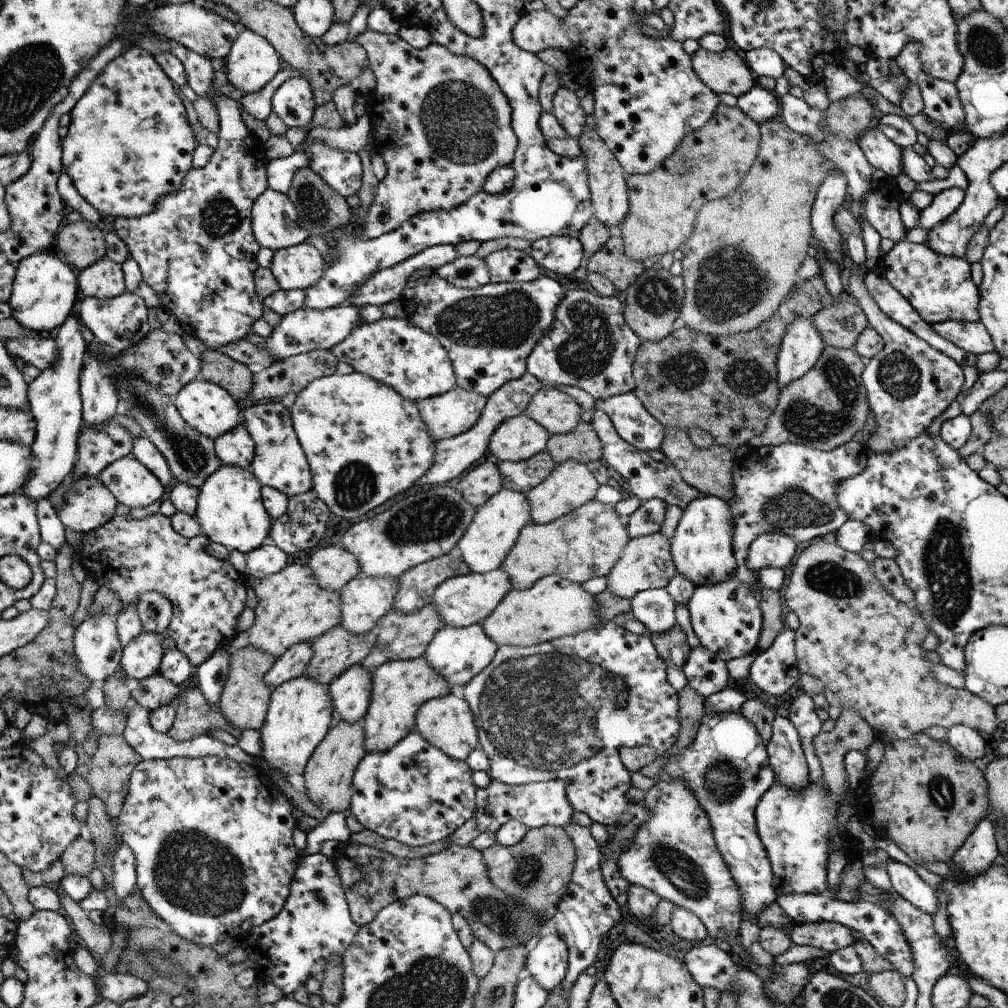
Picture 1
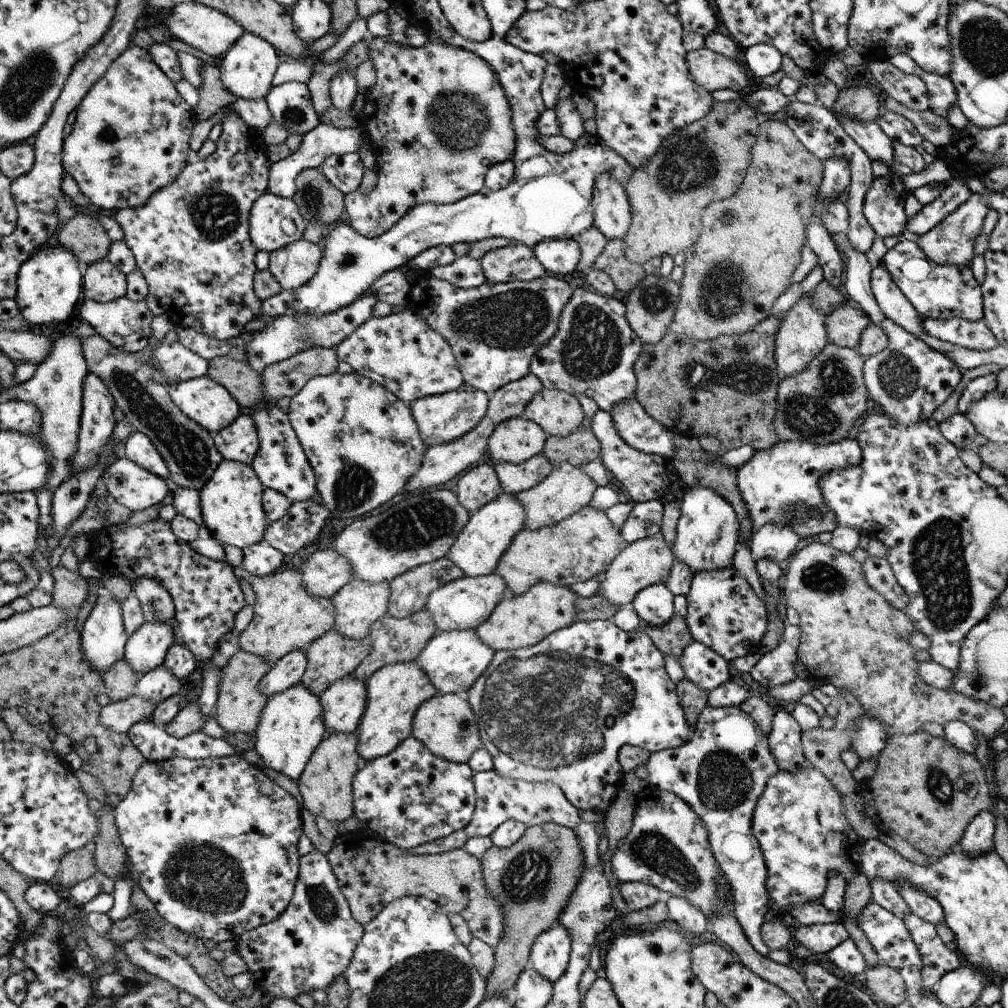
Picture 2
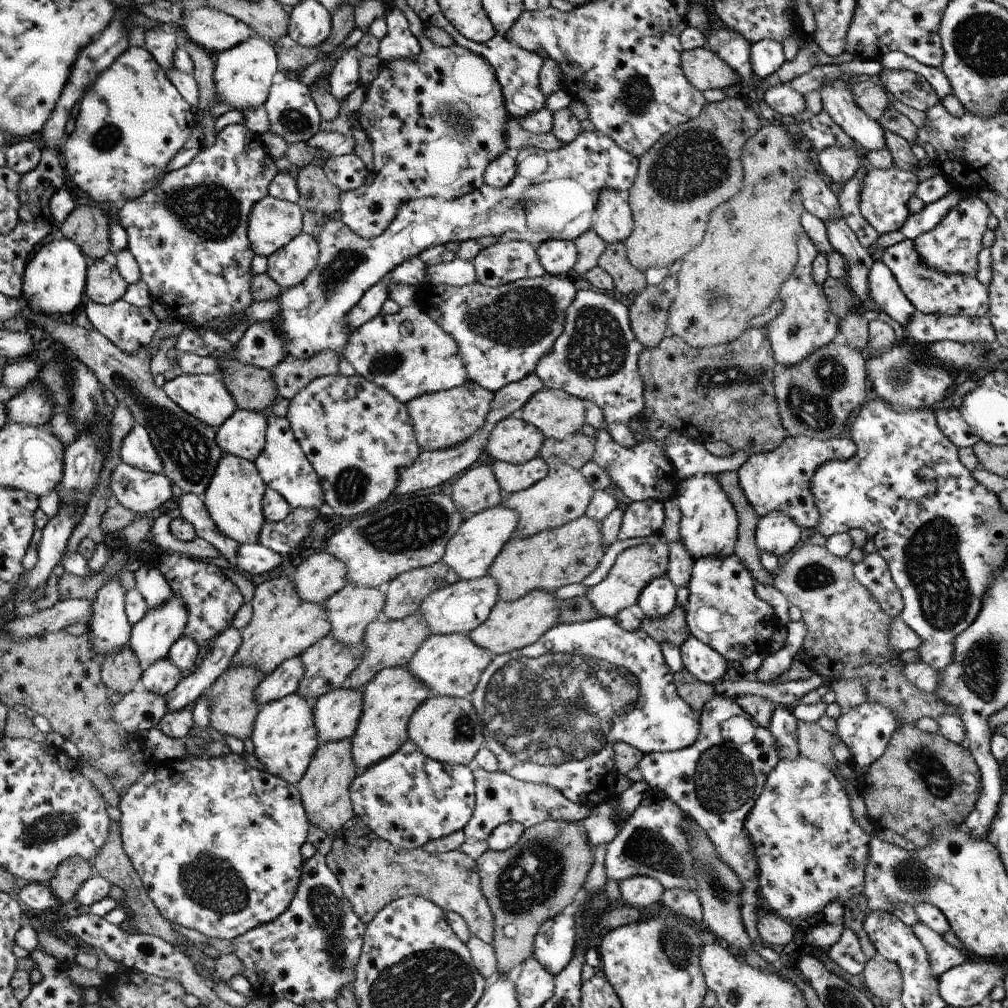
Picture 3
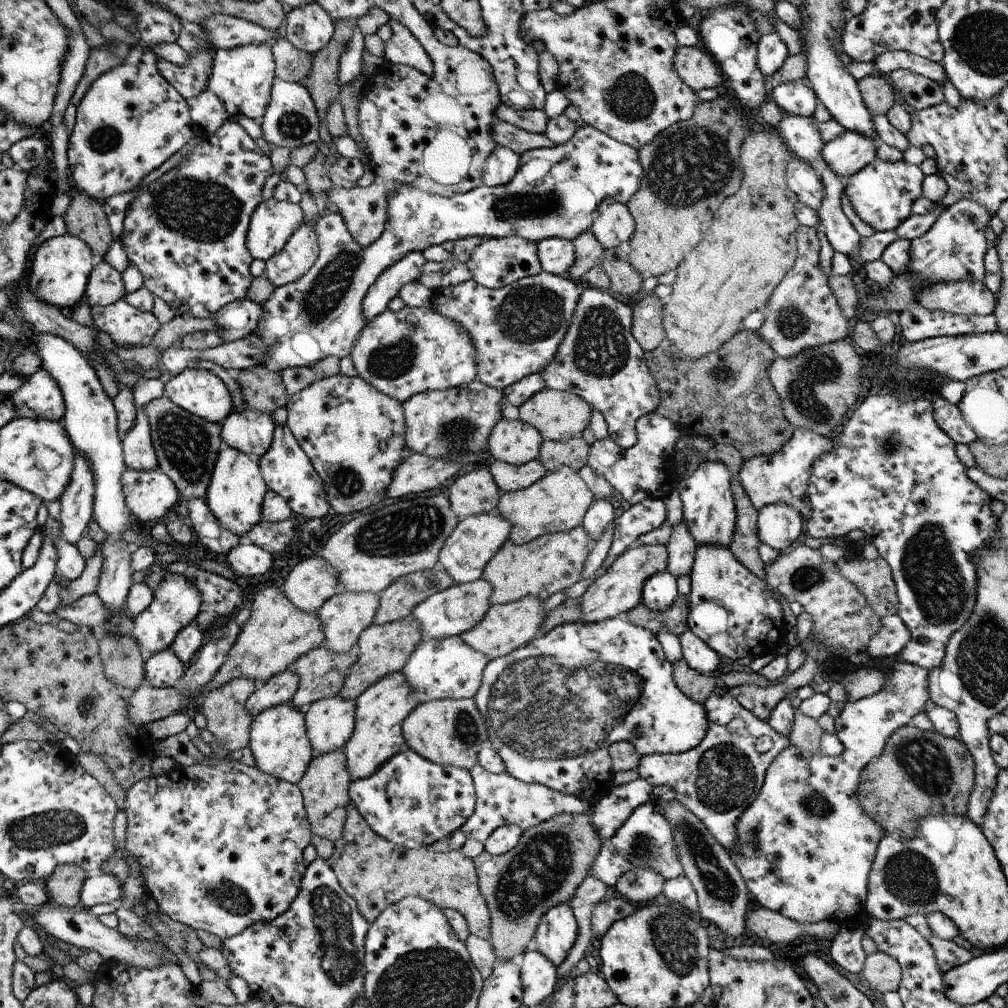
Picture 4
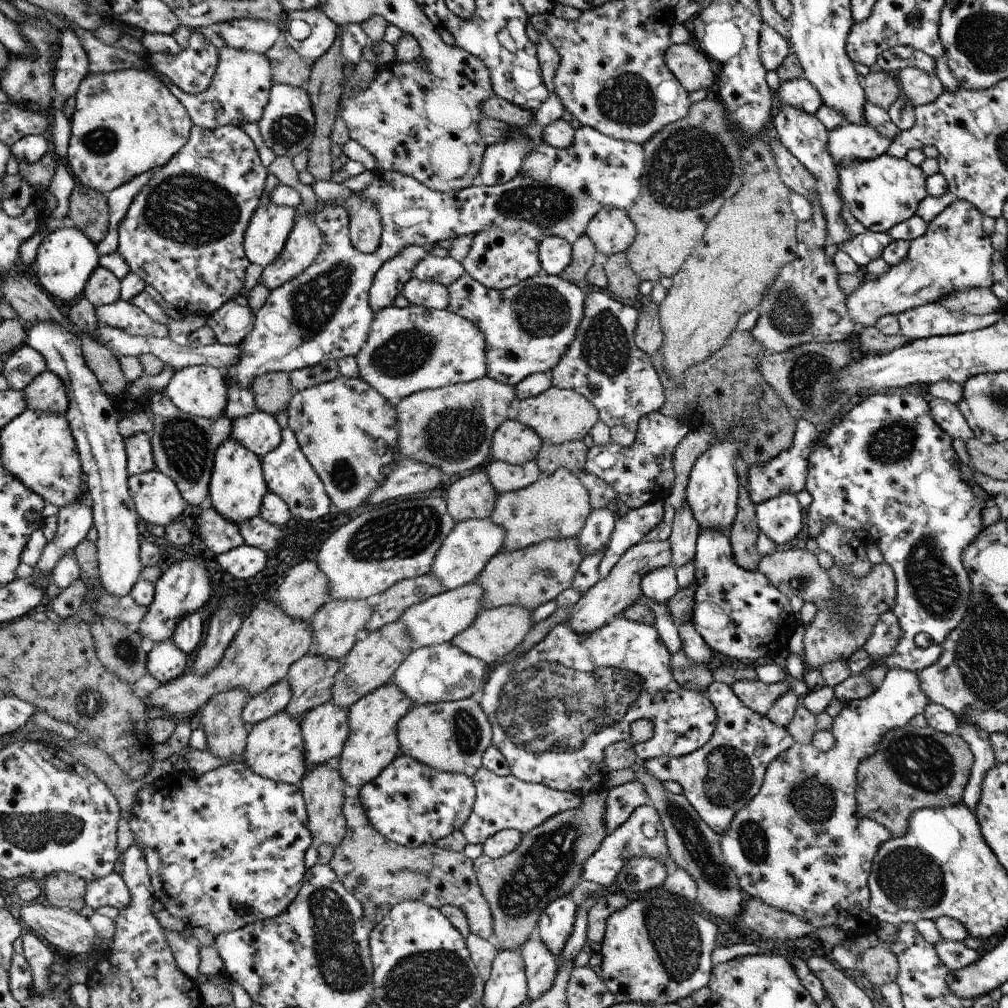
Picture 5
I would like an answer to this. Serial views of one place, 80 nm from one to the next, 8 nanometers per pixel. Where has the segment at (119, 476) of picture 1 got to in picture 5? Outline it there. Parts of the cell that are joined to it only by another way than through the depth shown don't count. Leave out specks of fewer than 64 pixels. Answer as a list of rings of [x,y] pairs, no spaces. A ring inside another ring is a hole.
[[[156,468],[129,475],[129,493],[142,523],[166,527],[182,515],[185,499],[181,490],[169,475]]]

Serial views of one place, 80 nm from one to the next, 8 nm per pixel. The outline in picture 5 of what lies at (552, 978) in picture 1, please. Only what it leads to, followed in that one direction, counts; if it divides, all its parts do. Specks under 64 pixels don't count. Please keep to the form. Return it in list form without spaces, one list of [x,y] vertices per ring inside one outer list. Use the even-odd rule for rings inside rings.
[[[566,896],[552,901],[541,914],[536,934],[557,960],[573,934],[577,909],[577,903]]]

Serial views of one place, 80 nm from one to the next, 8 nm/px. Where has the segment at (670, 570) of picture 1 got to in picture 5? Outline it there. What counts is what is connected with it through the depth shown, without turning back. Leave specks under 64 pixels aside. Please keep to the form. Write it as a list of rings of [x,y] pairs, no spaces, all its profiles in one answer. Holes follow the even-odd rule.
[[[651,541],[631,546],[603,579],[594,583],[592,588],[582,594],[573,606],[571,617],[566,624],[570,625],[577,633],[589,633],[599,629],[608,621],[614,620],[618,614],[624,613],[629,606],[639,602],[644,593],[639,581],[644,578],[645,574],[667,567],[670,562],[671,548],[668,541]]]

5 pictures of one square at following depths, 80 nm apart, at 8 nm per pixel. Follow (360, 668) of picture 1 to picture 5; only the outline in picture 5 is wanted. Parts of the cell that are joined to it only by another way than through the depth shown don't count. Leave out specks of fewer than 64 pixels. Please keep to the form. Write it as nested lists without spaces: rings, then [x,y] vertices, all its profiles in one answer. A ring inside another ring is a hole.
[[[328,701],[300,719],[306,746],[307,770],[326,761],[337,761],[348,742],[350,710]]]

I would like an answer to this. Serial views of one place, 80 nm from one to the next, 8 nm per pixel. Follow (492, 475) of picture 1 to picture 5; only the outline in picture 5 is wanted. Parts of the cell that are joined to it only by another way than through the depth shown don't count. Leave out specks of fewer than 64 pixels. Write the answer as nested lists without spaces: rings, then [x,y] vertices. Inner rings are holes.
[[[486,470],[472,471],[444,491],[449,513],[456,523],[490,517],[498,501],[498,490]]]

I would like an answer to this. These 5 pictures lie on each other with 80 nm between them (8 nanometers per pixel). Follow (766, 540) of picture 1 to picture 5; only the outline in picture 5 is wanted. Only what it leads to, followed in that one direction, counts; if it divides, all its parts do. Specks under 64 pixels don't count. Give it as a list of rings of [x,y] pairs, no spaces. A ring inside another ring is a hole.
[[[791,493],[768,499],[755,505],[760,532],[776,546],[794,540],[804,526],[804,516],[798,499]]]

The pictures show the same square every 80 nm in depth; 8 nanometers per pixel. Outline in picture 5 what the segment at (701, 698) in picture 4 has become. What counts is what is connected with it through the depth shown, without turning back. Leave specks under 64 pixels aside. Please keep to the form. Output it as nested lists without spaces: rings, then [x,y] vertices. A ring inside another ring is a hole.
[[[684,649],[671,656],[670,666],[674,680],[686,689],[707,690],[714,682],[713,667],[696,664],[687,657]]]

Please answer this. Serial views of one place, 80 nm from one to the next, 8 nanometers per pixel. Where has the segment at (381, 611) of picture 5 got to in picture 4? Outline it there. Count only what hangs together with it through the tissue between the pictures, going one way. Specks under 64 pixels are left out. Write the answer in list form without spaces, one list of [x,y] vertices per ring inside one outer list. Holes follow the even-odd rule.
[[[439,562],[432,569],[397,578],[388,589],[380,592],[380,608],[373,624],[383,625],[410,617],[416,605],[454,583],[452,575]]]

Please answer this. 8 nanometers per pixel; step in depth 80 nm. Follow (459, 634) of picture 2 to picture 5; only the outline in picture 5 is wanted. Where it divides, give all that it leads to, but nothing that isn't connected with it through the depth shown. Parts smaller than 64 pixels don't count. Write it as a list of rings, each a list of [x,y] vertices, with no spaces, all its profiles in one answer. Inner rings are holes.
[[[451,641],[439,645],[414,648],[392,678],[416,705],[459,701],[478,697],[483,688],[488,664],[482,659],[463,651]]]

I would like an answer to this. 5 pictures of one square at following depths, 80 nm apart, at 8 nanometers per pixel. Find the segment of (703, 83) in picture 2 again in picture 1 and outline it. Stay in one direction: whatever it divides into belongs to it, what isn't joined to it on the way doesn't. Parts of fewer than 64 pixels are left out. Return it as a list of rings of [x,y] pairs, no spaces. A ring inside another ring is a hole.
[[[733,45],[719,53],[700,47],[691,55],[691,63],[700,80],[718,94],[728,93],[738,98],[754,87],[752,72]]]

